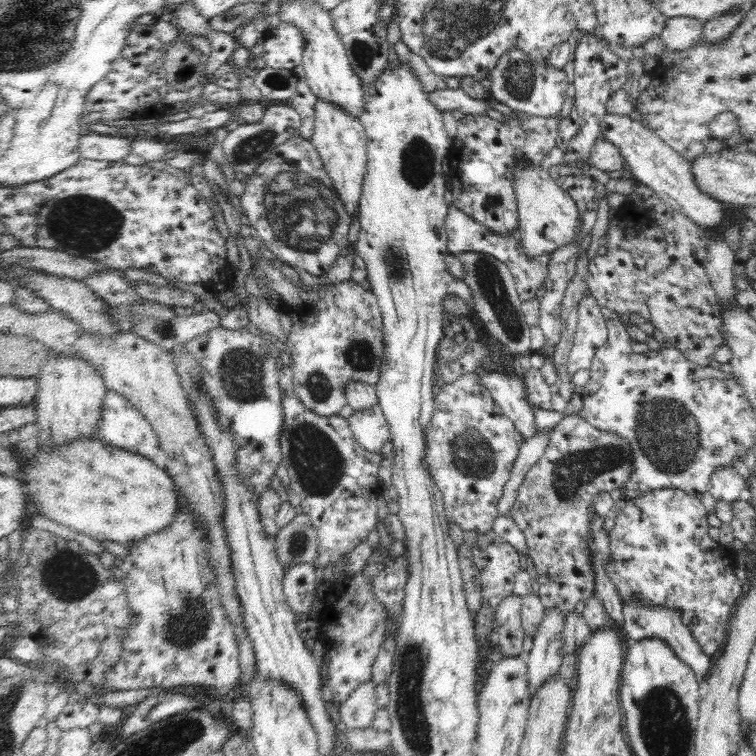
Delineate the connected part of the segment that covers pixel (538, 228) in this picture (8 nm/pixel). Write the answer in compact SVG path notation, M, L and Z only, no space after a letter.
M528 159L515 164L511 179L518 212L516 234L526 253L530 257L542 252L551 254L556 247L569 243L578 218L578 209L571 196L552 179L548 171Z

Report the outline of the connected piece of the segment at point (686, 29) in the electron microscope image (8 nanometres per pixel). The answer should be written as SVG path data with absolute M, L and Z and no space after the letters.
M685 16L666 19L659 37L663 46L672 50L690 48L703 38L703 20Z

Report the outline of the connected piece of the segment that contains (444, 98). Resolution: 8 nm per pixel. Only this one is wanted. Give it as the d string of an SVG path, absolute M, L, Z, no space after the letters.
M460 87L445 90L436 89L430 92L428 97L443 113L450 110L460 110L464 115L487 115L491 109L489 99L474 99Z

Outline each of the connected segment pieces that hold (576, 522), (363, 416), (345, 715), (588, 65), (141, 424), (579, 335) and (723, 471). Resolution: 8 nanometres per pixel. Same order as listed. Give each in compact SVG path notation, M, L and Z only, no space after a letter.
M571 411L554 429L552 435L549 437L549 446L546 450L542 459L540 459L536 464L528 470L522 484L518 486L518 492L516 492L516 498L513 500L512 506L507 512L507 517L512 518L514 522L518 525L518 528L524 533L526 539L526 547L528 547L528 554L532 558L532 564L536 568L537 580L540 583L539 587L539 597L544 605L544 609L549 609L550 607L558 607L562 610L562 613L574 611L574 605L578 600L586 600L593 592L593 576L590 568L590 561L588 561L588 548L592 547L591 538L589 538L589 510L593 504L593 498L595 494L601 491L612 491L615 489L624 489L629 481L632 479L635 471L635 457L632 451L630 442L623 438L620 434L616 432L609 432L609 430L600 430L594 426L591 426L584 418L581 418L576 414L576 411Z
M377 405L370 410L358 410L348 419L355 440L369 452L380 454L390 439L389 425Z
M372 678L350 692L350 696L339 704L341 725L347 729L370 726L374 713L379 707L375 701L375 684Z
M598 33L584 34L581 42L575 49L575 107L580 115L580 126L578 134L570 142L570 150L564 154L566 163L587 159L589 150L600 133L601 116L607 112L606 106L612 94L623 88L628 80L628 64L618 58L604 43Z
M107 389L102 401L96 436L107 444L152 459L160 450L159 440L144 416L120 393Z
M588 291L579 302L574 344L565 365L570 377L578 370L589 370L596 349L604 344L606 337L605 318L597 300Z
M733 465L717 466L708 482L707 491L717 500L734 502L746 488L744 478Z

